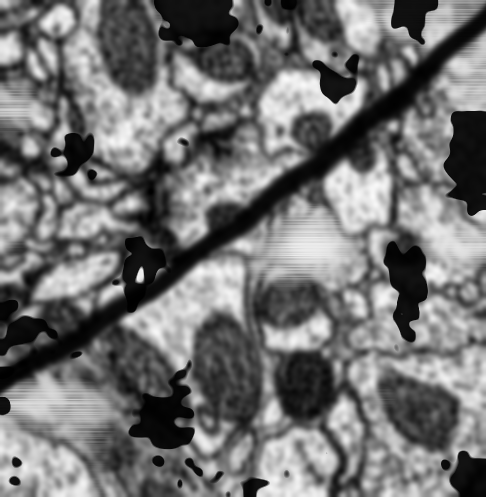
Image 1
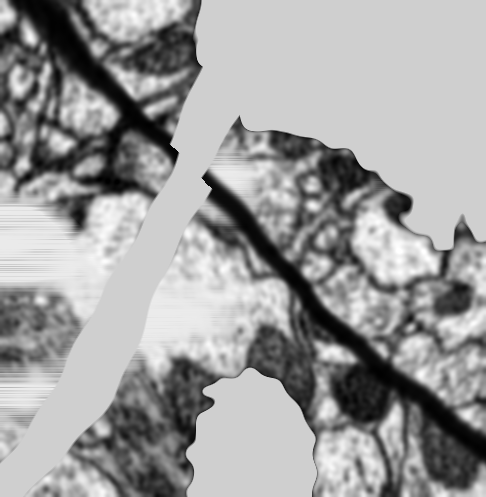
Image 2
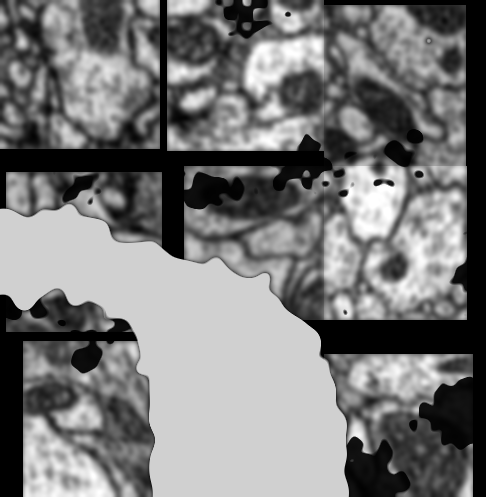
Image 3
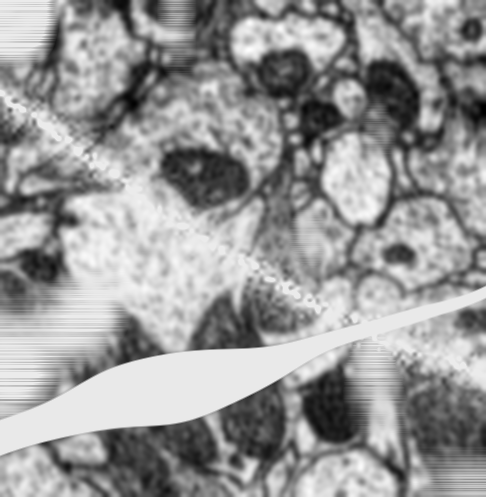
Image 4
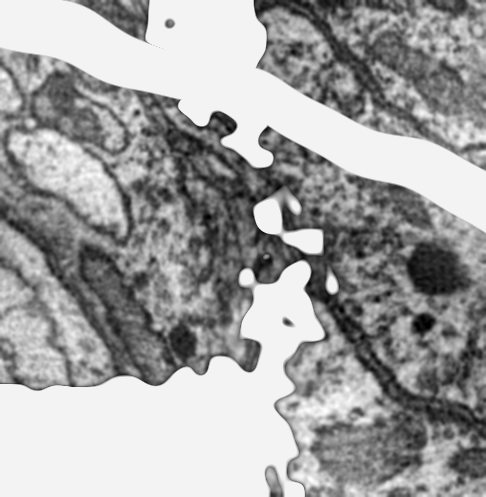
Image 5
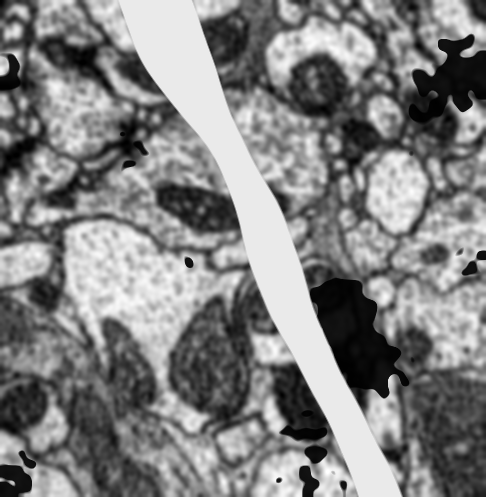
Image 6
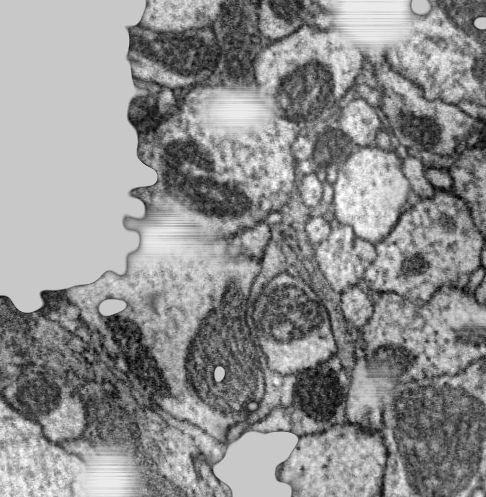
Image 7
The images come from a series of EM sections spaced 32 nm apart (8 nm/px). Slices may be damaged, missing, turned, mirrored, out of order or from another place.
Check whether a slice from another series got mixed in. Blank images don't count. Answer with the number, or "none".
5

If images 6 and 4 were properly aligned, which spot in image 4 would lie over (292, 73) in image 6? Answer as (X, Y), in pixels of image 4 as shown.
(262, 59)

